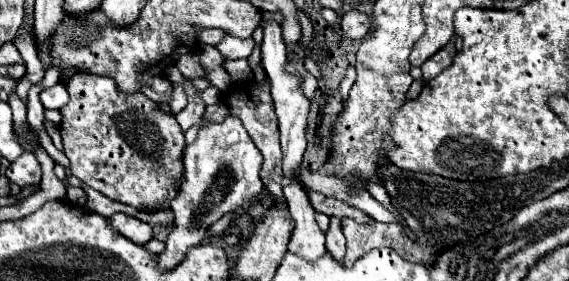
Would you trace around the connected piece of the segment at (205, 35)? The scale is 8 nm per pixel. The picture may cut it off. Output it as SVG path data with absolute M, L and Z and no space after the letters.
M199 30L199 42L203 42L203 44L209 44L209 46L215 46L221 38L225 36L225 32L221 32L221 30Z

